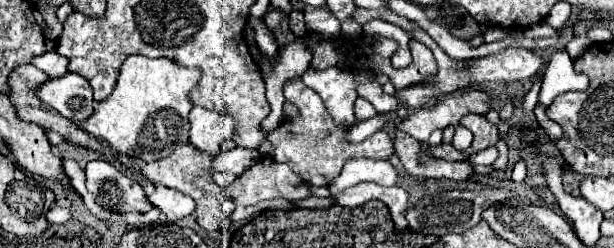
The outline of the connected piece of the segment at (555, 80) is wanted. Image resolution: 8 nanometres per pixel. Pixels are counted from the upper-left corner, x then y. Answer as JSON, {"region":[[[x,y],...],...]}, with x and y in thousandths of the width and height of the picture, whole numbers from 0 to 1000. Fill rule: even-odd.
{"region":[[[920,198],[904,206],[888,278],[878,415],[884,431],[894,431],[901,399],[917,367],[953,367],[956,343],[959,319],[950,294],[940,294],[933,278],[933,238],[927,230],[927,214]]]}

